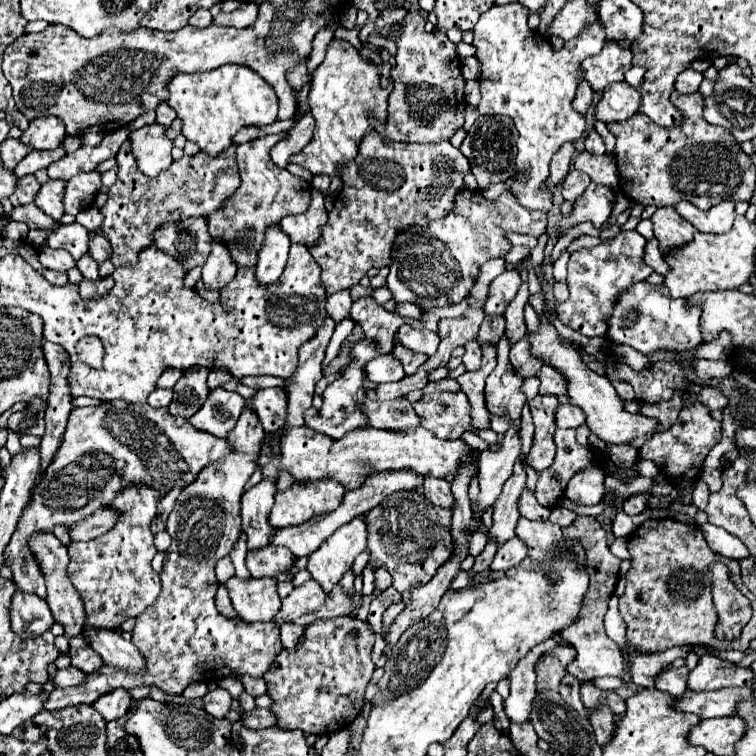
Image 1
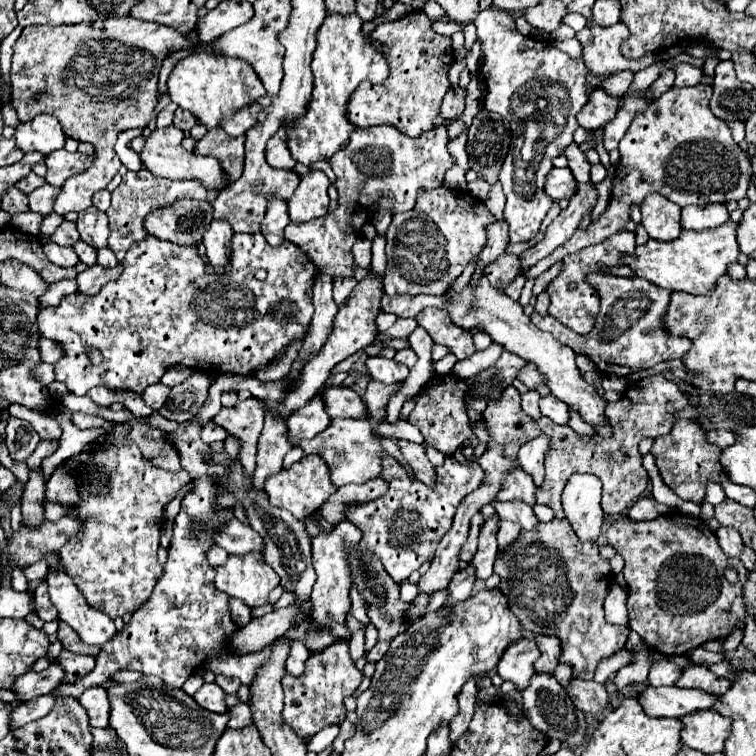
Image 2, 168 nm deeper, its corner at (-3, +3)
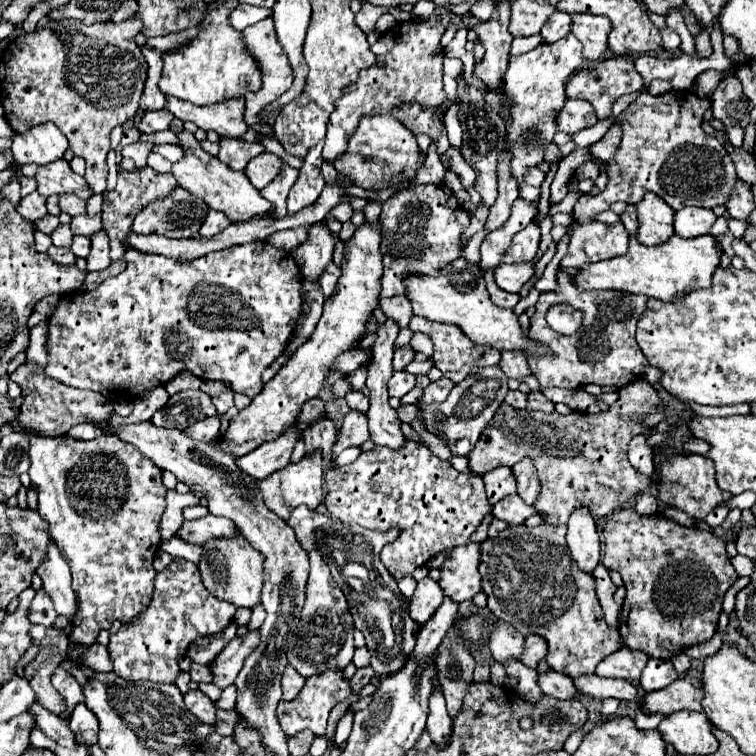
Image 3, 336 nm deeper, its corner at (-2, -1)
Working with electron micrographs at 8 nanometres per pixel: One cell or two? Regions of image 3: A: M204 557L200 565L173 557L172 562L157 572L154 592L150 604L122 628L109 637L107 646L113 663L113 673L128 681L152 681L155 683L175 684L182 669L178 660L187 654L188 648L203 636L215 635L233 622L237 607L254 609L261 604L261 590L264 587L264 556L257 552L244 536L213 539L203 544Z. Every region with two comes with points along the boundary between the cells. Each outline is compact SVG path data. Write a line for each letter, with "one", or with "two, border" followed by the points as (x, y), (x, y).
A: two, border (199, 566), (200, 580), (204, 587), (214, 596), (237, 606)

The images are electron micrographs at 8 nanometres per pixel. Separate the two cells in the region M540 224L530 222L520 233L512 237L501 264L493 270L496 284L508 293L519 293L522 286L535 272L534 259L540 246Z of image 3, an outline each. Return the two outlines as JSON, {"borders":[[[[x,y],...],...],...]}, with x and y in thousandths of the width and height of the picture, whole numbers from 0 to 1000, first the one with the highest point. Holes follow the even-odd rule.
{"borders":[[[[705,292],[688,308],[680,311],[663,348],[698,347],[706,343],[712,333],[712,325],[714,325],[714,306],[714,296]]],[[[709,344],[687,348],[663,348],[652,357],[656,376],[672,388],[687,388],[690,378],[704,368]]]]}

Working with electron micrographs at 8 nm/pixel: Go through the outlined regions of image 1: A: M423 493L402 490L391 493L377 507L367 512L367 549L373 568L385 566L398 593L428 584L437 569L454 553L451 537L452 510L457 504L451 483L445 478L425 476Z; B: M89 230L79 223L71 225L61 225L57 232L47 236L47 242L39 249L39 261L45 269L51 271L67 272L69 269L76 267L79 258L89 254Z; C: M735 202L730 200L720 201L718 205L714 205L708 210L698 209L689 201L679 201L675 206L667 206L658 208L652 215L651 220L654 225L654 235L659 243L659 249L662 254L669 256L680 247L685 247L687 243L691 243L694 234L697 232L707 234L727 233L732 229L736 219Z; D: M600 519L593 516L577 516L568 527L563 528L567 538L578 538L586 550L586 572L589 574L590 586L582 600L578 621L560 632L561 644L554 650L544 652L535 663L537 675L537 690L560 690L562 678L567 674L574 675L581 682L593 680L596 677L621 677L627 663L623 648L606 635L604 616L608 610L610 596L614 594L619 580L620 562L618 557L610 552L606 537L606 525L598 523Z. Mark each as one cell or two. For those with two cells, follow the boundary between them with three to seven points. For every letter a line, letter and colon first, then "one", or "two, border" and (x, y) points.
A: two, border (423, 493), (432, 504), (451, 511)
B: two, border (45, 245), (47, 244), (51, 248), (63, 248), (77, 261)
C: two, border (675, 206), (674, 208), (697, 231)
D: two, border (562, 642), (567, 642), (575, 650), (575, 657), (565, 667), (567, 673)

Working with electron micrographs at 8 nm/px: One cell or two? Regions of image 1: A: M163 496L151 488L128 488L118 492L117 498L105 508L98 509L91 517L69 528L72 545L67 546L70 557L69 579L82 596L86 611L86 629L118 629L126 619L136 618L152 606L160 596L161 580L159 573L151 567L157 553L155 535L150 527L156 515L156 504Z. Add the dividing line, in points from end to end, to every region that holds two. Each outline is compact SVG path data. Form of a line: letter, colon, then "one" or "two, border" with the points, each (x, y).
A: two, border (109, 506), (115, 508), (120, 514), (116, 522), (107, 531), (89, 540), (72, 542)

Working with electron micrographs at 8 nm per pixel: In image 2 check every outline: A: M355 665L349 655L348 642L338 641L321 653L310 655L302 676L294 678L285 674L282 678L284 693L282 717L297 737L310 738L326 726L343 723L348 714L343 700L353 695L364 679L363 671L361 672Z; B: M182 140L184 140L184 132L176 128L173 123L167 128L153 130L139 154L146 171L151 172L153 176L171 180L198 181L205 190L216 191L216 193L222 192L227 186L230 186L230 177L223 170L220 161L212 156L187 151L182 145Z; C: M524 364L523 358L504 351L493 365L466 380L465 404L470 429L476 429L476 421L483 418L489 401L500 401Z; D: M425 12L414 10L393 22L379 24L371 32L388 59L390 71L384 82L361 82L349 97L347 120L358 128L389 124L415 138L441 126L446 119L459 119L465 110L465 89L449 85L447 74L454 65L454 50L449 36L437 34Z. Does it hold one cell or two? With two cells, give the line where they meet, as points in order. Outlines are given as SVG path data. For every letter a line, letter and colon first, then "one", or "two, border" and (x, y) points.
A: one
B: one
C: one
D: two, border (451, 86), (442, 97), (439, 111), (432, 120), (432, 128)

